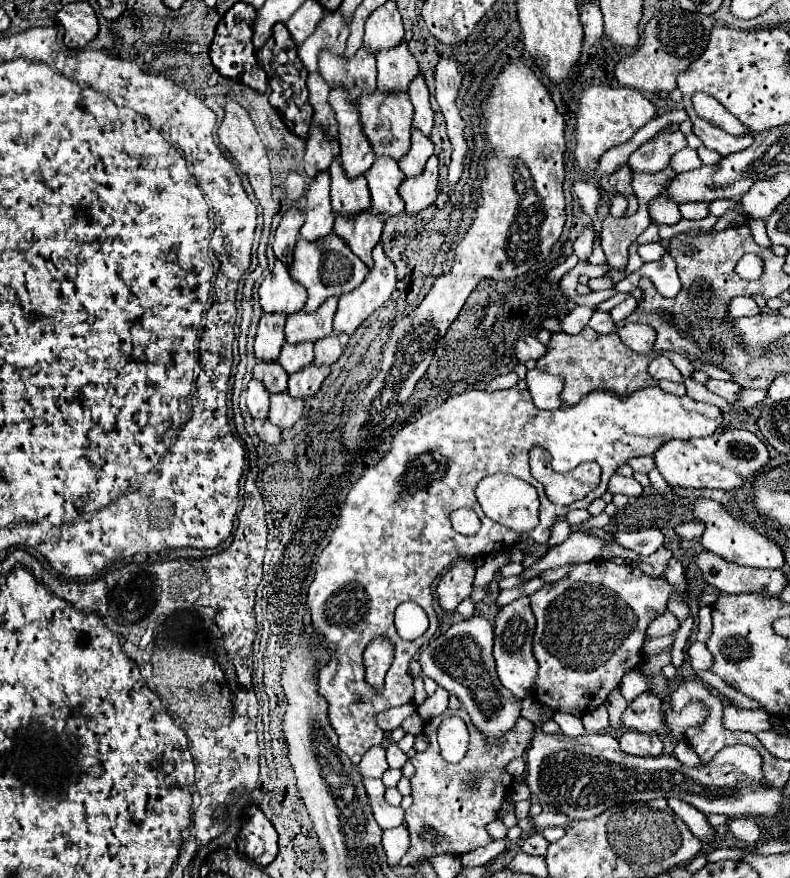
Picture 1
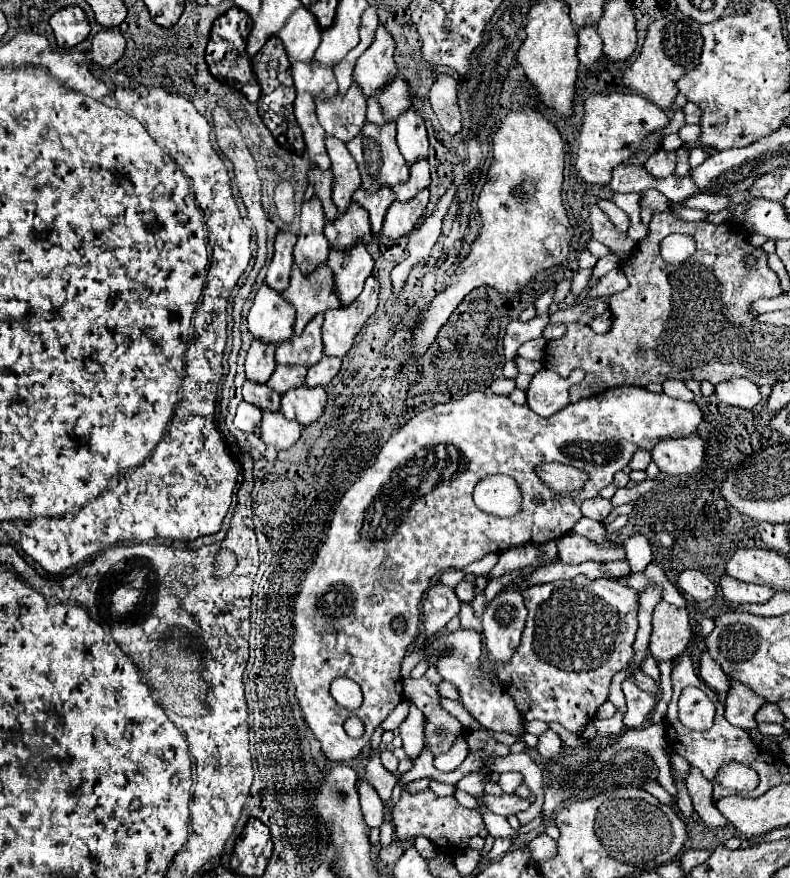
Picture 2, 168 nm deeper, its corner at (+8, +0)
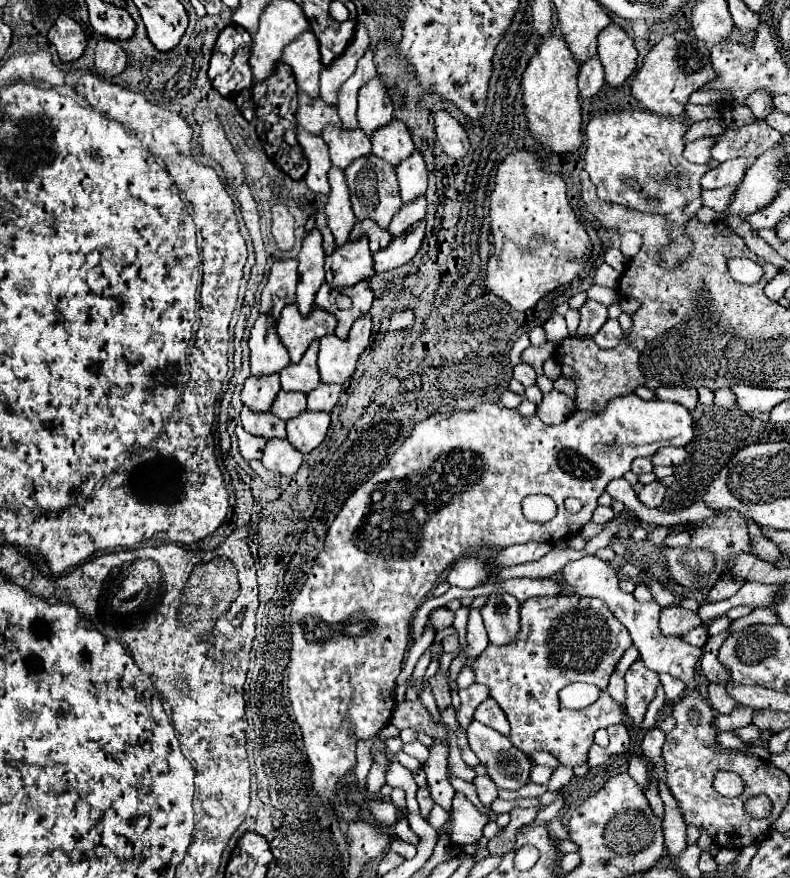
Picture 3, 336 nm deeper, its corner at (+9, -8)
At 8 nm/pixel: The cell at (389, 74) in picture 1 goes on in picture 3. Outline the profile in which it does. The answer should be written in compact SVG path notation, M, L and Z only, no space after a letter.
M400 119L390 121L382 129L376 129L370 141L372 141L372 153L392 165L398 165L404 157L410 157L414 147L410 131Z

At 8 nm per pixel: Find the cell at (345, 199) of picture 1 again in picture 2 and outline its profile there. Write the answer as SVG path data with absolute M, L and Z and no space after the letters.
M351 203L347 213L339 213L339 217L333 223L327 223L325 237L329 245L337 251L347 251L357 241L369 245L373 237L371 237L371 225L365 209L357 207L357 203Z

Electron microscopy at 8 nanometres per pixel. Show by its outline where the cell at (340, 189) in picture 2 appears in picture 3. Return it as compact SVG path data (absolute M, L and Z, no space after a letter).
M332 165L332 169L328 171L328 181L330 181L330 195L324 211L328 215L328 225L336 237L336 245L342 245L344 241L348 241L352 225L356 223L350 203L350 189L344 171L338 169L336 165Z

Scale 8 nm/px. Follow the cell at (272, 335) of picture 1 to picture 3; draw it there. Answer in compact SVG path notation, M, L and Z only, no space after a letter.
M278 373L248 377L242 389L242 403L254 411L268 411L276 393L280 391Z

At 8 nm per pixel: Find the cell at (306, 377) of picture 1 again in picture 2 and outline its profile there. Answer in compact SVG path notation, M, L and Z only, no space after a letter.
M303 385L297 389L289 389L281 397L281 413L287 419L299 421L301 425L311 425L323 415L325 403L327 403L325 389L319 387L309 389L307 385Z

